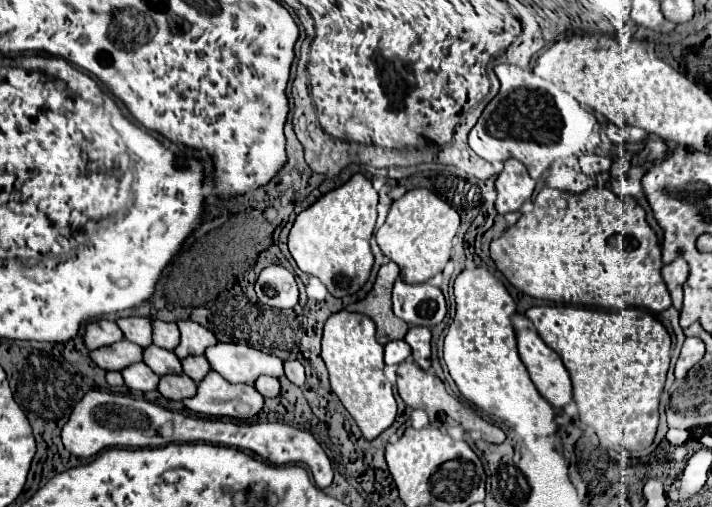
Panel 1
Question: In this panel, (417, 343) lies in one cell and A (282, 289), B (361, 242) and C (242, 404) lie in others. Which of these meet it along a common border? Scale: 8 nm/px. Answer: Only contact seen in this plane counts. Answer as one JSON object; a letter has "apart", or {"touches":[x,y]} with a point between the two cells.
{"A":"apart","B":"apart","C":"apart"}

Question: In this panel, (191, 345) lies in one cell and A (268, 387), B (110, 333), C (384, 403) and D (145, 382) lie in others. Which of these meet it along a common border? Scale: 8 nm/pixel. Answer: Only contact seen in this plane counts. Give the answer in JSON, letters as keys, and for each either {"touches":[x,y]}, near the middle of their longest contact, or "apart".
{"A":"apart","B":"apart","C":"apart","D":"apart"}

